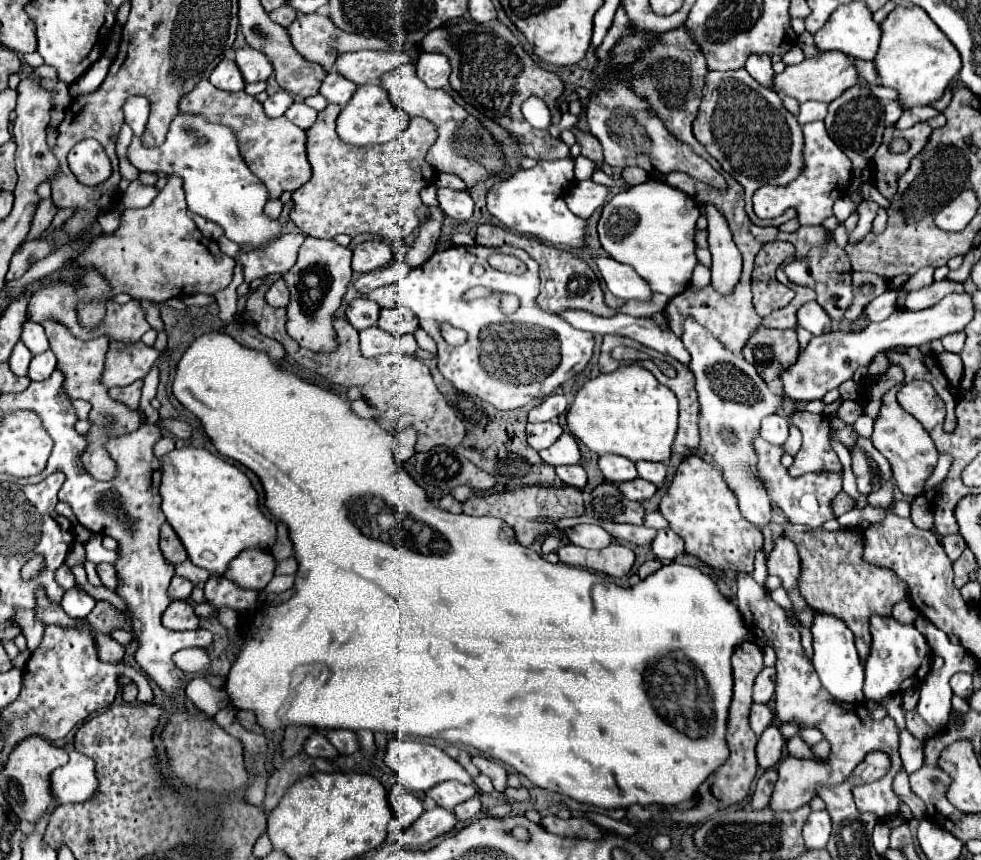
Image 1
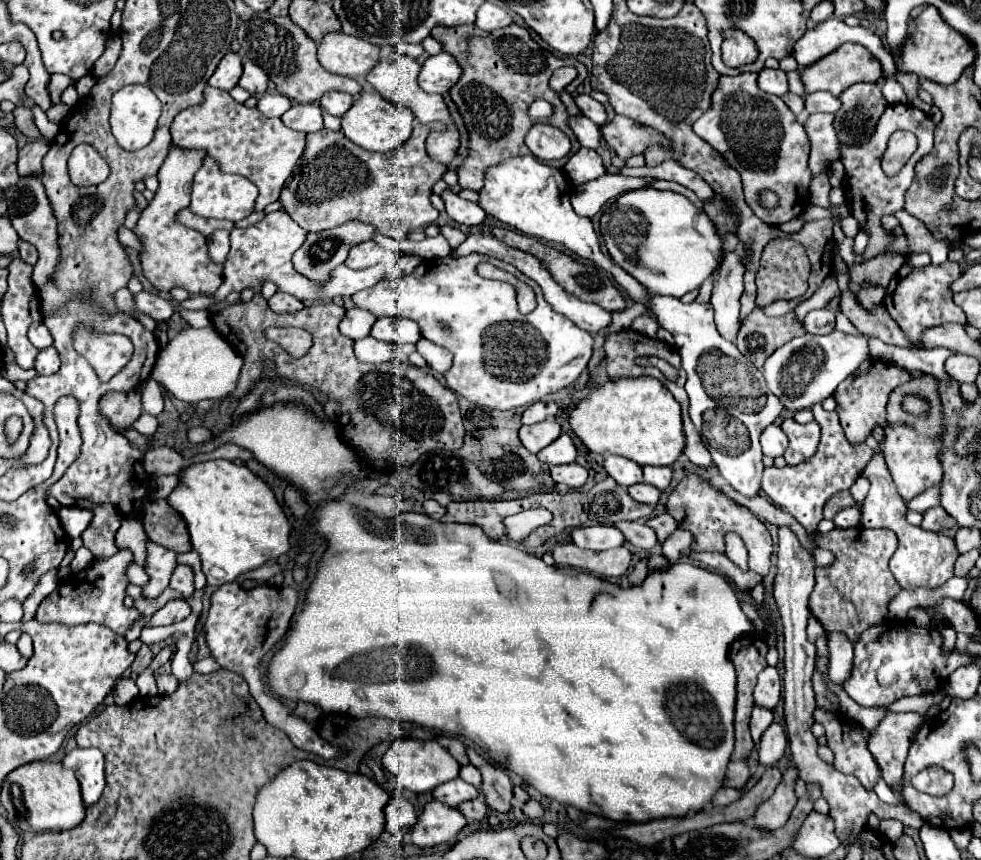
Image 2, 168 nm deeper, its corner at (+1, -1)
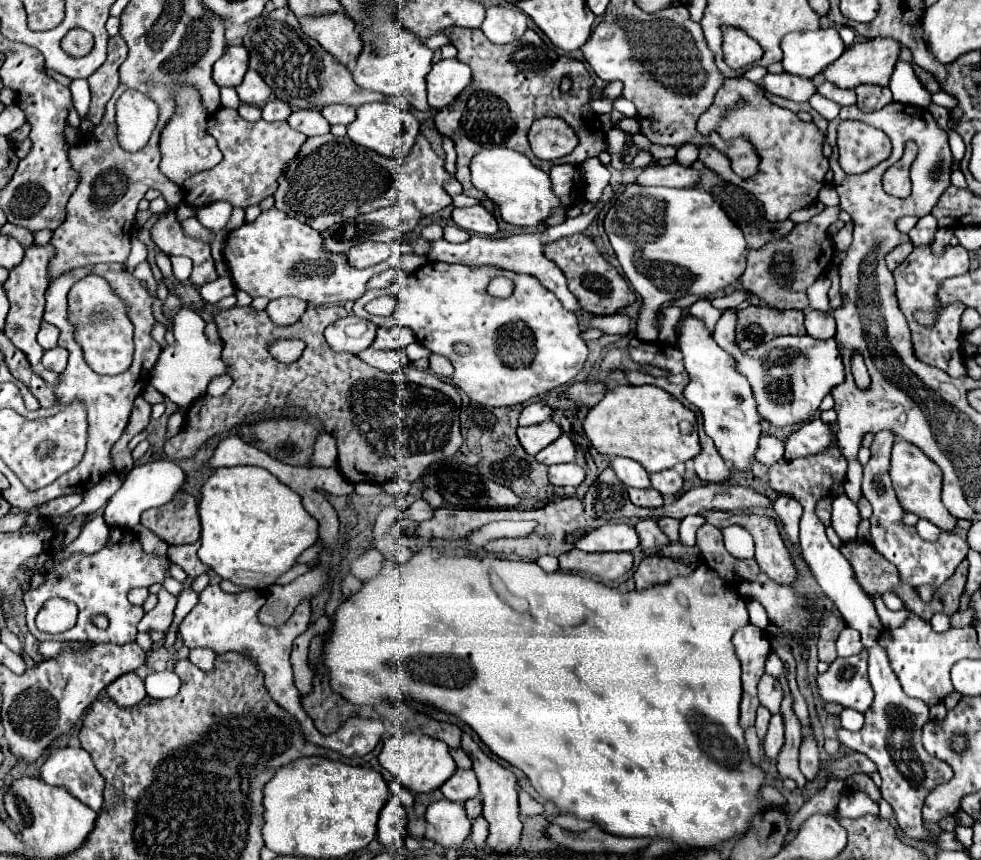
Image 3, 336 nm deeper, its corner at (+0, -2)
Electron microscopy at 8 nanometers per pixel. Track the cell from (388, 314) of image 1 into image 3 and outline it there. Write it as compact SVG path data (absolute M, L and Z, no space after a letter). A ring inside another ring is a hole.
M378 328L376 340L372 342L374 350L404 350L414 342L410 328Z

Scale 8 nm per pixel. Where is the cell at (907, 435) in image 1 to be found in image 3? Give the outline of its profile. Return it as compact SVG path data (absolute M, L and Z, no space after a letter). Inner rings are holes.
M896 440L892 448L892 466L890 466L890 478L898 496L898 502L906 512L916 514L918 518L930 520L944 532L956 530L956 518L944 508L940 500L940 490L942 490L942 470L920 450L914 448L914 444L906 440Z

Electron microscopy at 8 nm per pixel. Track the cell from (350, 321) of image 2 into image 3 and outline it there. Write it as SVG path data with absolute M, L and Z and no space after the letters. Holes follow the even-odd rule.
M346 316L324 330L324 338L334 352L358 354L376 338L376 326L358 316Z

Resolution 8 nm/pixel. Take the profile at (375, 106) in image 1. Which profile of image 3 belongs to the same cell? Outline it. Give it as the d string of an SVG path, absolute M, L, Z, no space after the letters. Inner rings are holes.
M374 102L360 106L356 120L348 124L348 138L354 144L366 146L388 158L406 158L418 134L420 134L420 122L410 112L404 112L390 102Z

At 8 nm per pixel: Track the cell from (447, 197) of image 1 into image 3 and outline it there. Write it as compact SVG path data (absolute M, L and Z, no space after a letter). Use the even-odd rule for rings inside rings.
M482 206L456 208L452 218L460 228L464 228L468 232L476 232L476 234L484 234L484 236L494 236L498 232L498 222L496 222L494 214L490 214Z

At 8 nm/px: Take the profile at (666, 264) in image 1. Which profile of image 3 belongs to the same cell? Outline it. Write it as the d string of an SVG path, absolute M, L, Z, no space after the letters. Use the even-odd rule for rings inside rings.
M630 184L610 206L604 228L626 278L644 300L634 328L642 342L658 340L656 314L660 304L686 294L712 296L738 282L746 268L742 228L702 188L646 188Z

